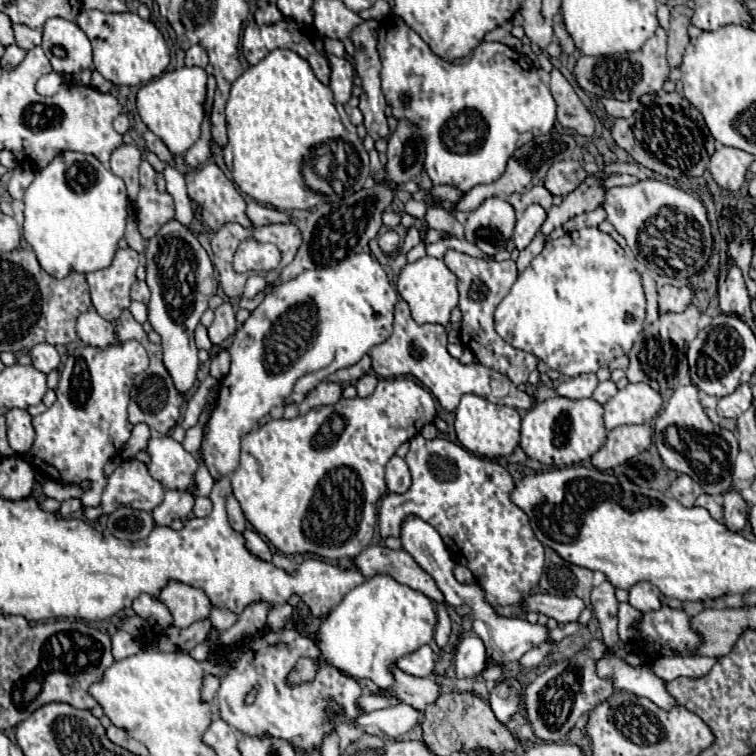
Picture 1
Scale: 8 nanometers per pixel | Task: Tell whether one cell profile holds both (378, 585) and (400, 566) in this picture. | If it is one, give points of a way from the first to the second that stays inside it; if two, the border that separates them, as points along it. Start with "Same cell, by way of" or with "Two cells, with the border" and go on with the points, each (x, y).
Two cells, with the border (366, 579), (380, 575), (392, 576), (399, 584), (404, 584), (417, 592), (421, 592), (421, 594), (433, 600), (435, 604)

